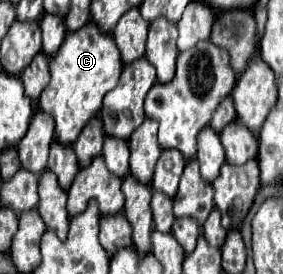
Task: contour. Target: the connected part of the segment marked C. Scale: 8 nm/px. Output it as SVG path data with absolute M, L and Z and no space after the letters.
M87 23L79 31L67 33L65 43L59 47L57 55L49 61L51 81L39 97L39 107L53 115L57 141L69 145L81 133L81 127L99 113L103 97L117 85L123 61L109 33L103 33L95 23Z

